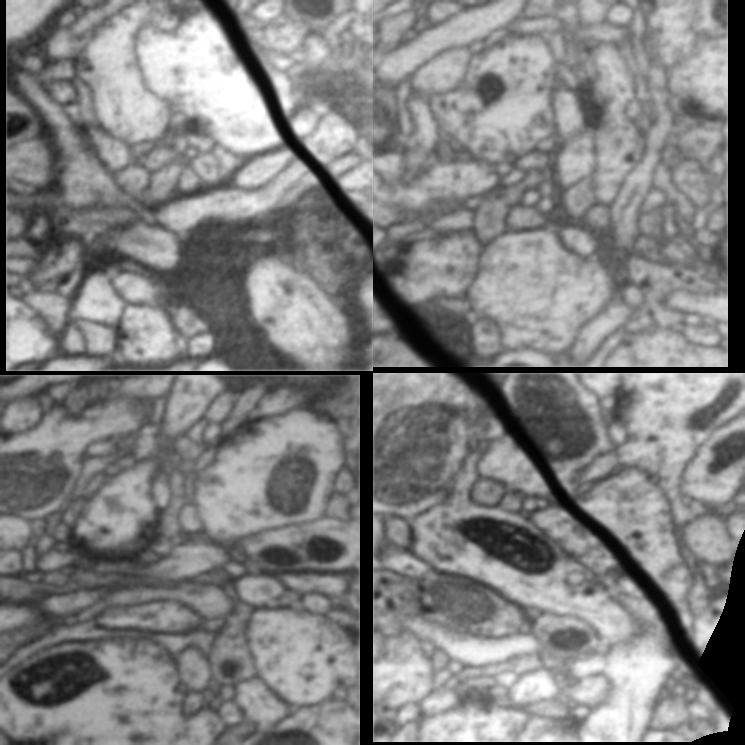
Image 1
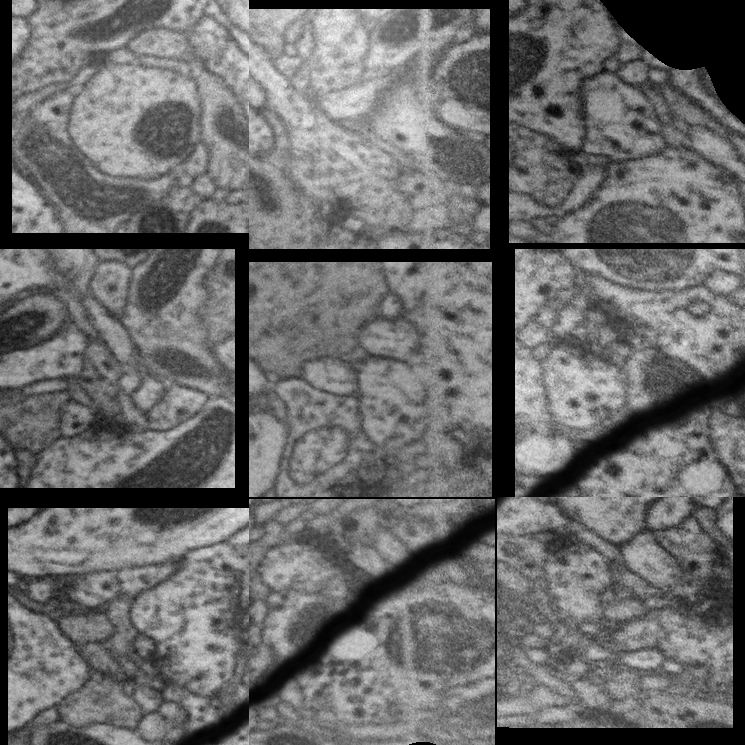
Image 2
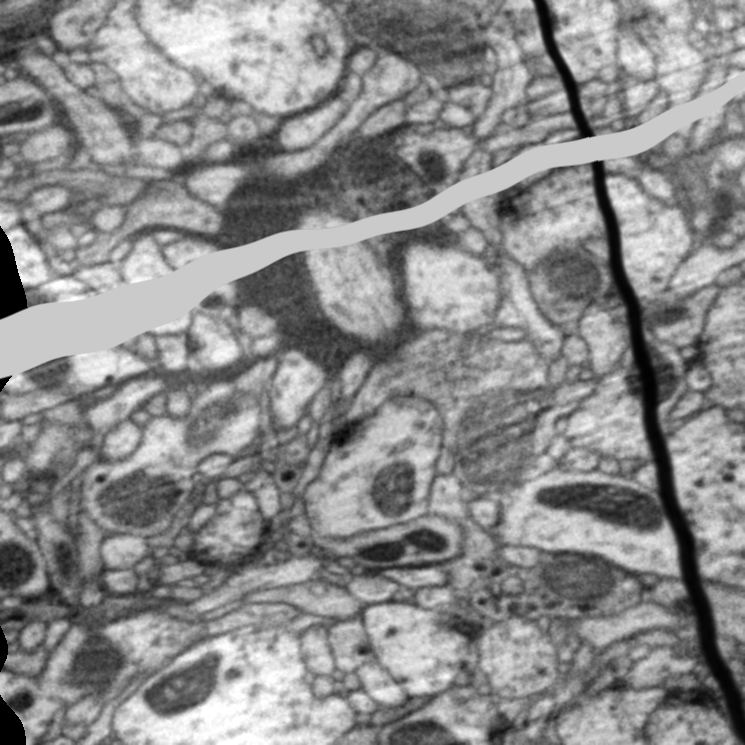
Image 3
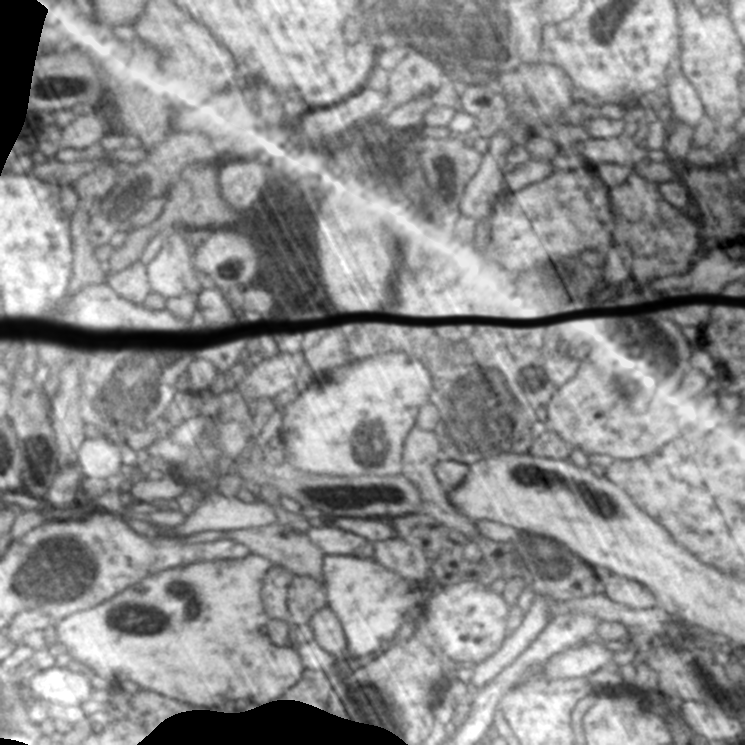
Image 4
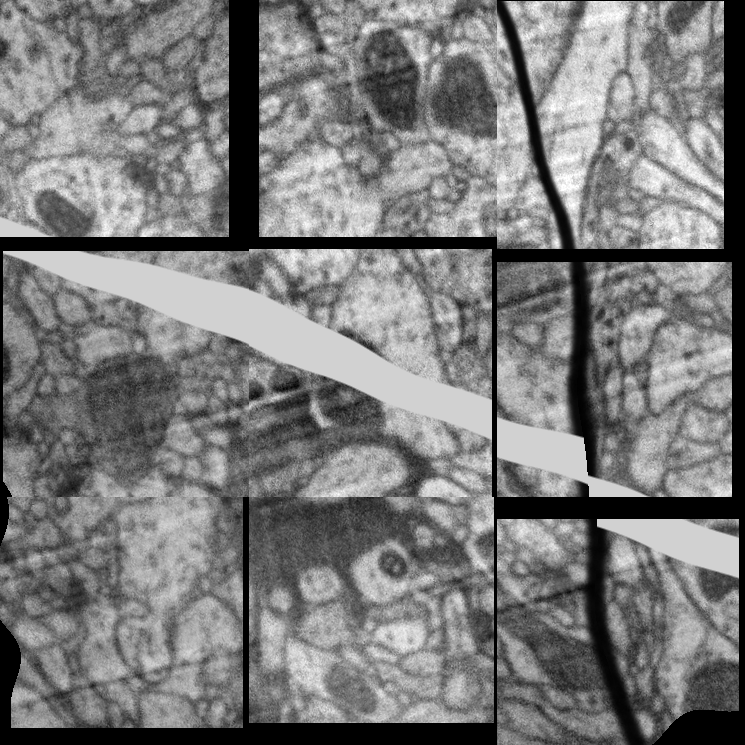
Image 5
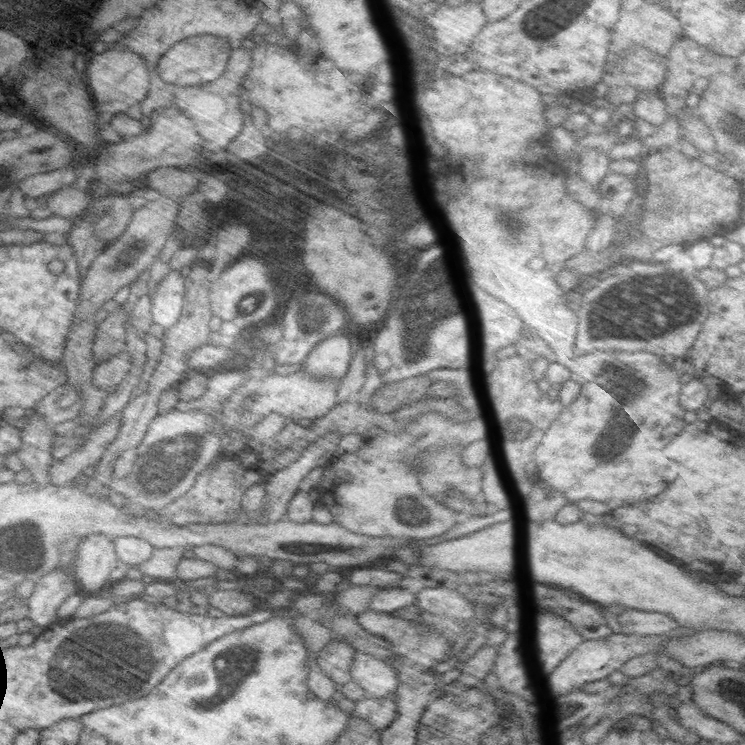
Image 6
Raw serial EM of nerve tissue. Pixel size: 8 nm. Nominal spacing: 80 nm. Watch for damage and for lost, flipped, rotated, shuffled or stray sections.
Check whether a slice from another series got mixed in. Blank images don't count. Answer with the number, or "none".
2

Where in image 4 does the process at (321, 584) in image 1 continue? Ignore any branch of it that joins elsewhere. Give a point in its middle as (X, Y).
(370, 529)

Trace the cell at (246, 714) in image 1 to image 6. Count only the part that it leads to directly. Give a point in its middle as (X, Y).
(374, 675)

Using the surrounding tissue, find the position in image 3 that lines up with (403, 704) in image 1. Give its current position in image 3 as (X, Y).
(524, 695)

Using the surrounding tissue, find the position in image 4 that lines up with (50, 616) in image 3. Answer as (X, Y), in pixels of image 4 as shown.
(18, 514)

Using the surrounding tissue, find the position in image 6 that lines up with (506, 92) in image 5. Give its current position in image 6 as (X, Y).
(651, 479)

